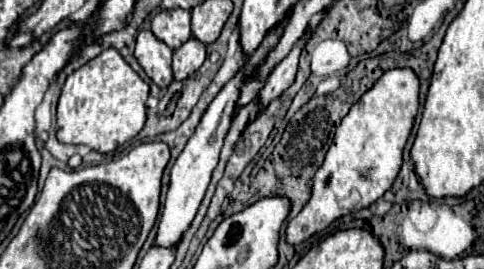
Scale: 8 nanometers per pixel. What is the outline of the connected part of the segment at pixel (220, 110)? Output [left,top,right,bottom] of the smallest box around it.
[155,17,289,247]

